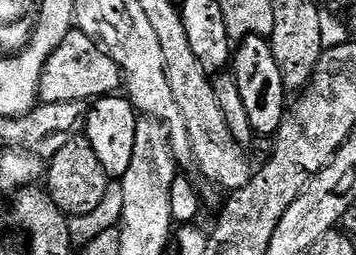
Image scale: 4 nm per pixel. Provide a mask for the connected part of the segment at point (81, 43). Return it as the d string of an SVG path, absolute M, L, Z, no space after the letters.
M71 31L65 35L48 55L41 72L39 100L46 105L57 105L67 101L91 102L101 97L119 94L122 89L122 74L118 63L93 38L85 33Z

